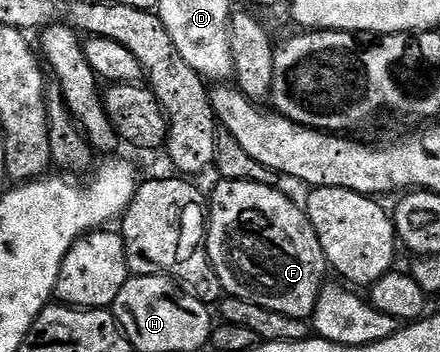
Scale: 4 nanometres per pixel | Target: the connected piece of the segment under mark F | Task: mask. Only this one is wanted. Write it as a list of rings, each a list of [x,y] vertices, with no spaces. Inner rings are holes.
[[[221,180],[218,185],[218,188],[213,192],[213,196],[211,192],[211,199],[207,204],[205,248],[209,251],[209,261],[215,270],[215,274],[219,274],[219,282],[222,289],[235,298],[243,298],[247,302],[255,302],[255,306],[263,306],[267,310],[279,310],[279,314],[287,314],[291,318],[308,321],[313,315],[315,302],[319,298],[323,285],[326,283],[325,272],[327,273],[327,265],[323,254],[323,246],[319,246],[319,234],[315,234],[315,226],[311,226],[309,216],[304,208],[300,208],[289,201],[277,187],[263,186],[255,182],[235,182],[234,180]]]

